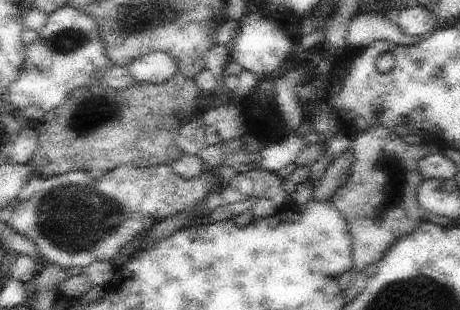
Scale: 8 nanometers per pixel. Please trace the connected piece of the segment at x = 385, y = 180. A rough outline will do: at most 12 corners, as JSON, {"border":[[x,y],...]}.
{"border":[[383,125],[352,137],[330,203],[349,223],[353,269],[425,222],[419,163],[439,149]]}

